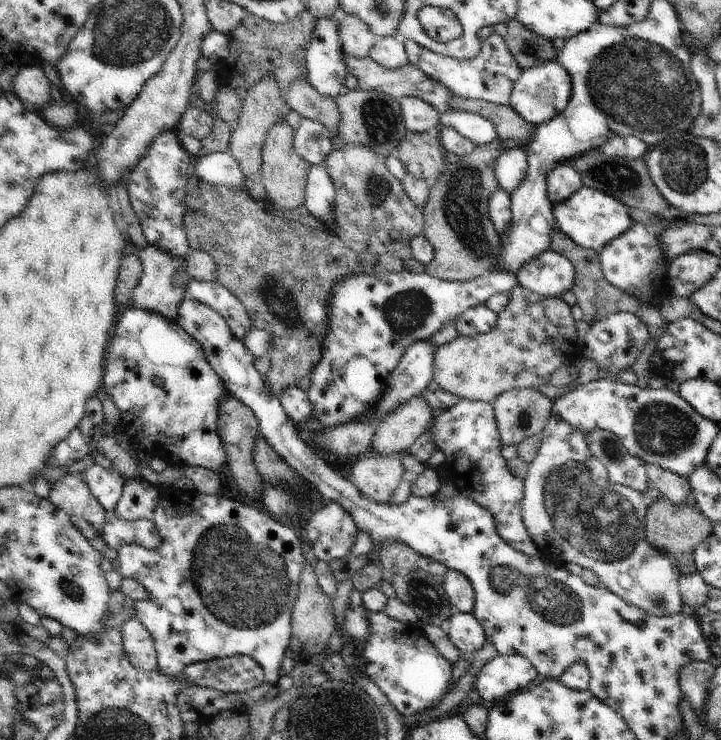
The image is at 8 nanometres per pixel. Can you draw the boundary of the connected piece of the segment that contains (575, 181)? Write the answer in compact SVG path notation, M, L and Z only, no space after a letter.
M569 162L554 166L546 176L546 194L553 206L568 200L583 187L580 174L570 166Z

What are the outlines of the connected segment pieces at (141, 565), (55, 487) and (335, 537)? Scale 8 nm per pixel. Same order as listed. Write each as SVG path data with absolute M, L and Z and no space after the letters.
M143 477L139 478L123 478L125 480L122 494L115 511L118 518L135 521L136 519L148 519L152 521L156 528L158 528L159 536L162 538L160 548L156 550L146 550L144 546L130 543L118 550L117 561L118 572L124 576L125 579L131 578L138 580L142 584L142 588L146 588L146 592L150 594L150 600L135 601L134 602L134 618L141 622L152 635L155 642L155 649L157 652L157 669L168 676L178 676L186 666L196 664L196 662L214 660L214 658L226 658L226 656L246 655L252 657L262 668L264 680L261 685L258 685L252 690L241 693L227 693L224 691L217 691L216 689L200 687L199 685L184 688L176 697L176 706L180 712L183 722L198 722L210 723L212 718L224 710L234 710L234 712L248 713L256 702L260 701L264 695L268 694L270 689L278 685L280 676L280 666L284 654L289 647L293 647L293 637L291 632L291 614L293 606L297 597L297 590L300 582L300 572L304 568L304 554L302 553L302 540L299 538L297 531L285 526L280 521L271 518L270 514L264 514L259 510L248 504L243 504L240 501L226 498L224 496L206 495L198 492L198 490L184 491L178 489L173 485L154 486L154 484L146 481Z
M79 474L64 475L58 482L51 485L48 500L68 516L82 516L86 522L94 526L96 534L102 536L106 511L102 508L102 504L90 494L88 485Z
M330 501L307 520L305 530L312 552L324 562L348 555L358 536L354 518L340 504Z

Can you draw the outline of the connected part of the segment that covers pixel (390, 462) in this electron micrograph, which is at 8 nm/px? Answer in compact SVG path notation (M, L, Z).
M367 453L357 459L350 472L350 482L366 498L377 503L388 503L390 496L401 483L404 466L400 454L380 456Z

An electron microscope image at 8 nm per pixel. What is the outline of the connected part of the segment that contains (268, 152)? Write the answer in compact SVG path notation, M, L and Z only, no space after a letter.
M286 120L274 124L268 131L263 150L262 166L259 179L266 189L267 198L274 204L276 210L294 210L305 204L306 185L308 184L308 172L312 168L310 162L306 162L296 150L294 150L294 133Z

